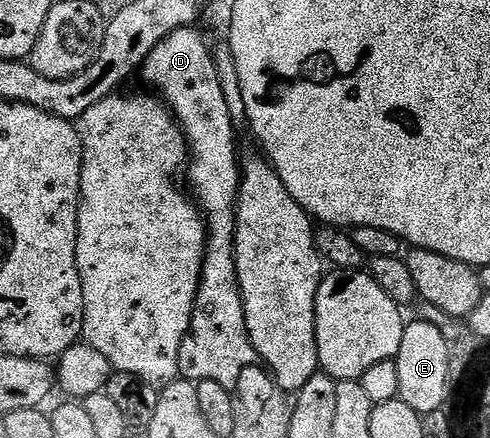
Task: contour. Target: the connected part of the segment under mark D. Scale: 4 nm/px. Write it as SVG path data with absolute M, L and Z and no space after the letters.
M186 26L169 33L143 61L141 74L155 83L154 90L167 104L187 141L189 162L185 175L191 186L189 195L207 225L207 251L199 273L191 324L185 341L181 341L179 375L195 383L217 381L217 385L233 389L239 384L241 369L252 366L257 359L245 325L235 268L235 201L239 198L241 159L235 156L237 125L229 117L229 105L225 105L225 93L221 93L215 56L197 30Z

